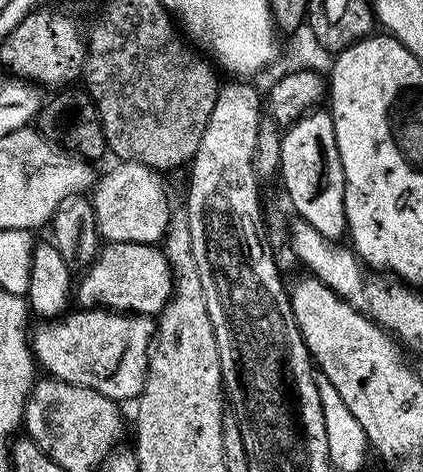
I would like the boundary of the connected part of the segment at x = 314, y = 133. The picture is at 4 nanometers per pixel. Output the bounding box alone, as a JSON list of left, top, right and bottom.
[279,107,347,243]

